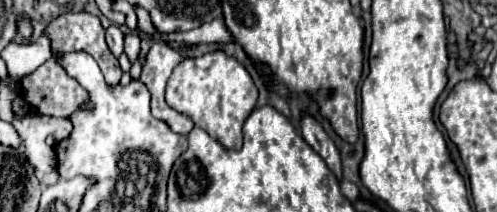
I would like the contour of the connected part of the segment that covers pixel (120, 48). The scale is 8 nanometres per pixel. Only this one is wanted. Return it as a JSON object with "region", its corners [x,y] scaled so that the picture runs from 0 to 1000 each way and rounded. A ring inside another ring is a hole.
{"region":[[[217,127],[213,137],[213,203],[217,203],[229,269],[241,269],[249,250],[249,165],[237,127]]]}

